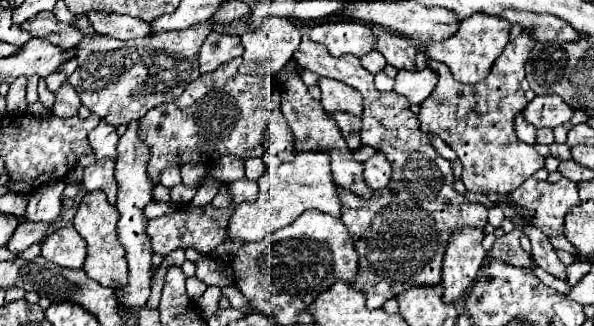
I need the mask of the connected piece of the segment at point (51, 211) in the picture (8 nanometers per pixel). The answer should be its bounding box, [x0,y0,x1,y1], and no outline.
[25,181,65,223]

